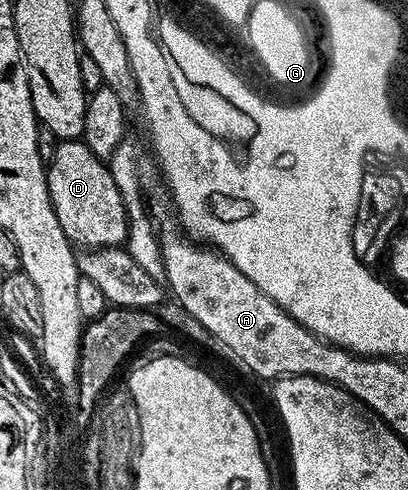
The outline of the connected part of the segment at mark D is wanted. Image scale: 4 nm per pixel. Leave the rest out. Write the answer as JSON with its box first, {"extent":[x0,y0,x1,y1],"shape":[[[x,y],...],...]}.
{"extent":[46,139,128,249],"shape":[[[65,139],[57,142],[54,157],[46,165],[48,192],[54,213],[58,217],[58,225],[62,225],[62,233],[72,244],[80,249],[93,247],[118,247],[128,242],[128,210],[124,204],[122,193],[112,176],[112,168],[105,160],[99,159],[80,139]]]}

